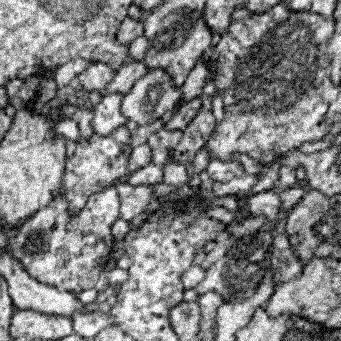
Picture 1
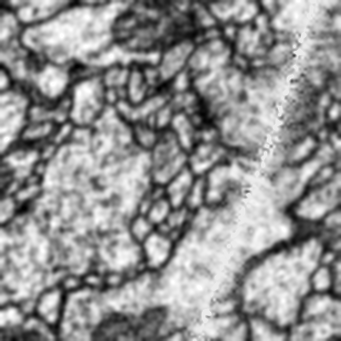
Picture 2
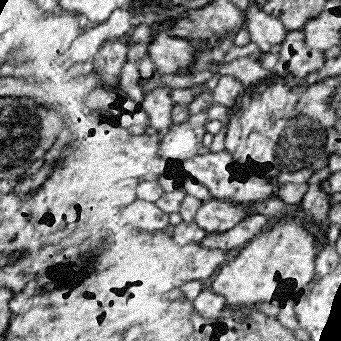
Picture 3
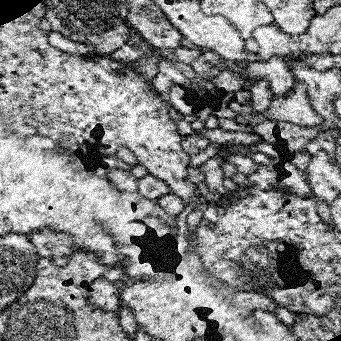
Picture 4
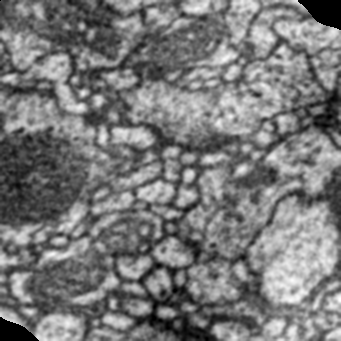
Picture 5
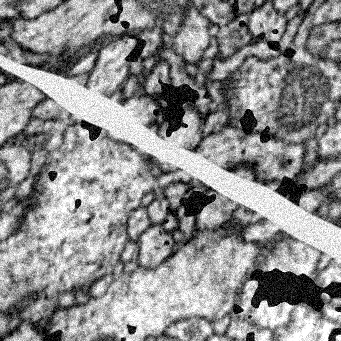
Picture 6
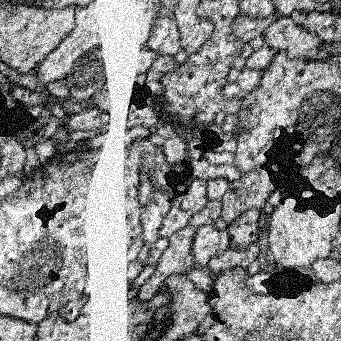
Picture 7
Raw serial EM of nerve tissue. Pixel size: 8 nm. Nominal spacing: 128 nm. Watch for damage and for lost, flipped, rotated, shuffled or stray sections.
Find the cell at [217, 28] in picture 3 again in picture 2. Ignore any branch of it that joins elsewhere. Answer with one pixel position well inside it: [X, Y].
[173, 60]

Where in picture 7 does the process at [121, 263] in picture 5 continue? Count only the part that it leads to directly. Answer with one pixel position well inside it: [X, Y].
[234, 258]

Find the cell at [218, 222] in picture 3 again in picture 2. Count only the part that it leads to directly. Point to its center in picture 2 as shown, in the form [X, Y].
[243, 169]

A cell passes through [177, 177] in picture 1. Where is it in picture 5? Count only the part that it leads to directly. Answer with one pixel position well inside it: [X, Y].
[172, 169]

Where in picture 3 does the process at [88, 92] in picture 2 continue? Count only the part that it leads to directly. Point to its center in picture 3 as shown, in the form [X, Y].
[108, 65]

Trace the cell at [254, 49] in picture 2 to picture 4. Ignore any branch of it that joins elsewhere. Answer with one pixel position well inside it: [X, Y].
[340, 213]

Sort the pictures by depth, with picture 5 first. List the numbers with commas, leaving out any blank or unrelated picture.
5, 1, 7, 4, 3, 6, 2

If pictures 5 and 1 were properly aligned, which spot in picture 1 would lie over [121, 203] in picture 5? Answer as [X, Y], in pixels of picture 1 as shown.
[180, 110]

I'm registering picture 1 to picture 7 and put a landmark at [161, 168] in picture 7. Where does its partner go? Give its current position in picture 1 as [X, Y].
[194, 168]

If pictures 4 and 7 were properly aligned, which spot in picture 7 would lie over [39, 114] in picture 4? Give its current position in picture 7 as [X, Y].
[58, 266]

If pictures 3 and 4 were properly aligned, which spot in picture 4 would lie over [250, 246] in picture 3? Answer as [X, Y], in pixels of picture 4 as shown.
[165, 286]

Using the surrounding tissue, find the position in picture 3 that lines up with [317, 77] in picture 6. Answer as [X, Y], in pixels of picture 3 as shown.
[313, 130]

